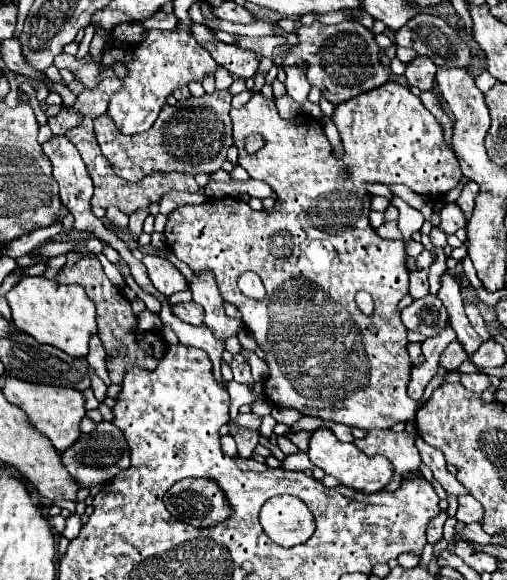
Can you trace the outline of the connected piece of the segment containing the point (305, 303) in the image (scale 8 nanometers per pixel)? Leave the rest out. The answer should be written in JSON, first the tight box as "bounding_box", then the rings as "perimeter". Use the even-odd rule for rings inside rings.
{"bounding_box":[165,81,463,431],"perimeter":[[[389,81],[343,101],[335,107],[333,115],[344,148],[341,159],[335,157],[323,133],[323,125],[311,115],[299,113],[287,121],[279,117],[275,101],[265,99],[261,93],[255,93],[243,107],[231,109],[239,165],[253,179],[271,185],[277,195],[277,207],[269,213],[253,211],[247,203],[233,197],[205,201],[203,205],[185,205],[169,215],[165,237],[167,247],[185,261],[193,273],[211,271],[217,277],[223,299],[241,311],[247,331],[265,351],[269,379],[265,379],[263,387],[265,397],[273,405],[365,431],[391,429],[395,423],[413,421],[419,409],[419,403],[407,395],[413,363],[407,353],[407,327],[401,323],[401,311],[397,307],[409,293],[409,271],[405,269],[405,243],[381,239],[369,223],[371,197],[367,183],[403,183],[427,199],[437,199],[457,187],[463,173],[451,145],[445,141],[441,123],[423,107],[419,97],[405,91],[399,83]],[[251,133],[265,137],[265,147],[255,155],[249,155],[243,147],[245,137]],[[245,271],[253,271],[261,277],[267,289],[263,301],[249,299],[239,291],[237,279]],[[357,291],[367,291],[375,299],[373,317],[367,317],[357,307]]]}

